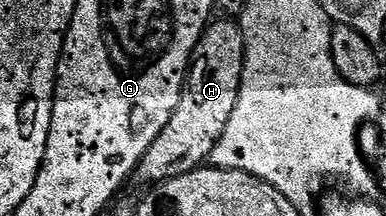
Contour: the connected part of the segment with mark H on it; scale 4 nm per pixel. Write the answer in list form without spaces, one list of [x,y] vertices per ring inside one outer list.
[[[223,19],[227,21],[212,20],[203,31],[198,45],[195,47],[195,54],[191,57],[191,67],[187,70],[187,80],[183,86],[183,94],[179,96],[177,107],[165,123],[161,135],[153,139],[149,151],[139,161],[137,177],[150,183],[168,181],[170,177],[185,175],[189,171],[200,168],[210,158],[213,147],[225,135],[225,127],[229,127],[229,115],[233,115],[233,107],[237,107],[239,98],[239,88],[243,82],[243,50],[245,42],[243,40],[243,30],[234,20]]]

